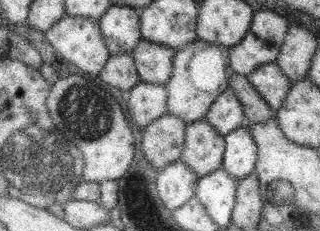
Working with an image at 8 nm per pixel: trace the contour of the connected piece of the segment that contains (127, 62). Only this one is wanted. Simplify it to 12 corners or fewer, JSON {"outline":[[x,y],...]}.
{"outline":[[133,52],[110,56],[102,82],[130,90],[140,82]]}

